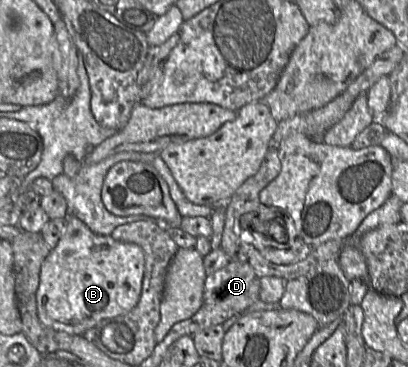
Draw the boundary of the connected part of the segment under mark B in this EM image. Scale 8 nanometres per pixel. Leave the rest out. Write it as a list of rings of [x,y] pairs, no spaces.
[[[74,215],[64,219],[62,236],[41,266],[37,312],[43,325],[82,335],[100,321],[127,313],[138,303],[145,258],[143,249],[135,243],[96,234]]]

